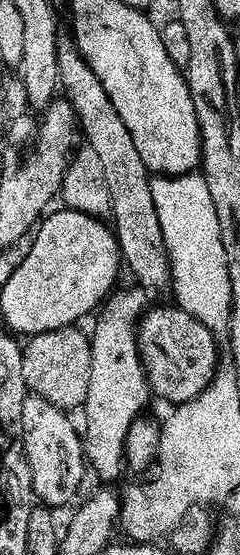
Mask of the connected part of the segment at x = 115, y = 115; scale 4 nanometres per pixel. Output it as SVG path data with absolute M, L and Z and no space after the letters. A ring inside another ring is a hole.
M69 37L58 38L60 90L64 98L75 109L84 142L99 156L103 164L103 177L107 177L107 189L111 193L111 223L115 228L117 243L121 246L124 266L134 275L140 286L156 293L170 286L173 270L167 253L167 241L163 241L163 225L159 225L159 209L155 209L153 179L139 157L139 149L131 138L123 117L111 105L107 89L95 77L95 73L81 56L76 42Z

